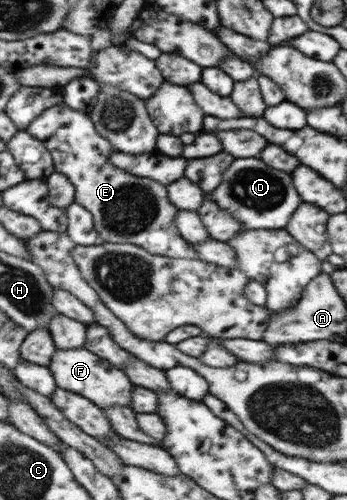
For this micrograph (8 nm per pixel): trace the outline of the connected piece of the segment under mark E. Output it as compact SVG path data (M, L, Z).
M61 102L44 110L26 130L29 135L43 142L45 149L49 149L53 158L54 172L65 175L71 181L75 190L74 202L91 213L96 231L105 243L133 243L154 255L200 259L191 243L187 242L176 229L174 219L178 209L169 201L166 186L113 167L109 163L109 156L116 152L115 148L97 133L89 113L73 110L67 103Z

